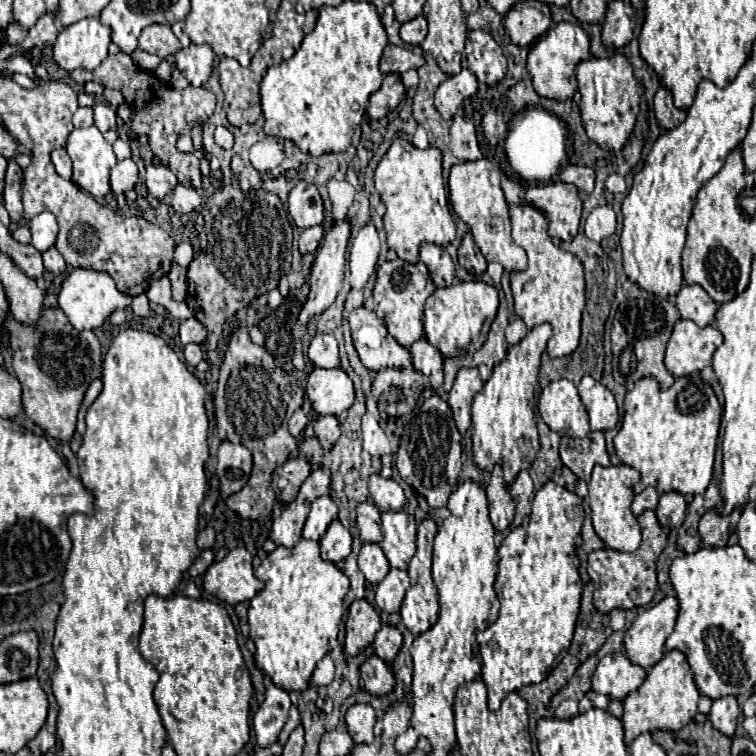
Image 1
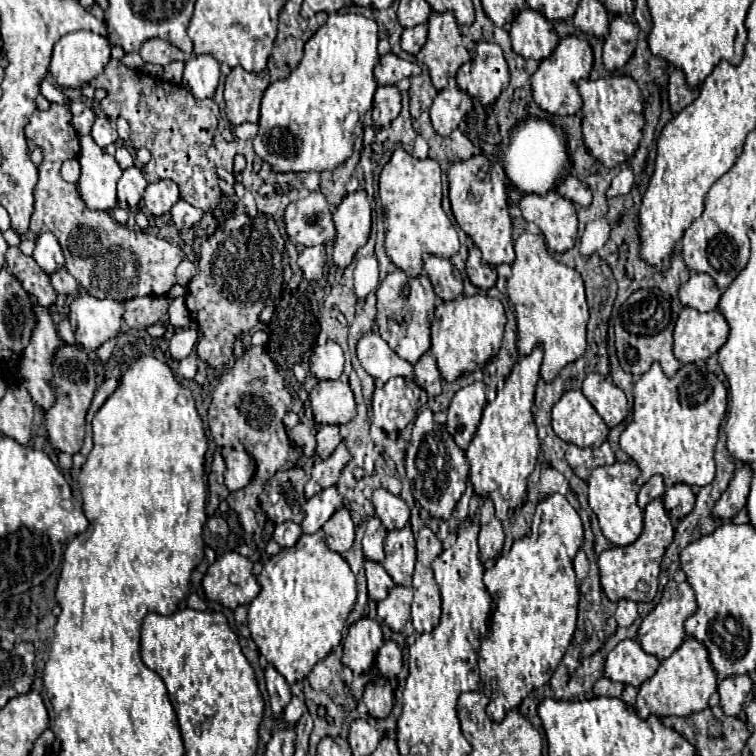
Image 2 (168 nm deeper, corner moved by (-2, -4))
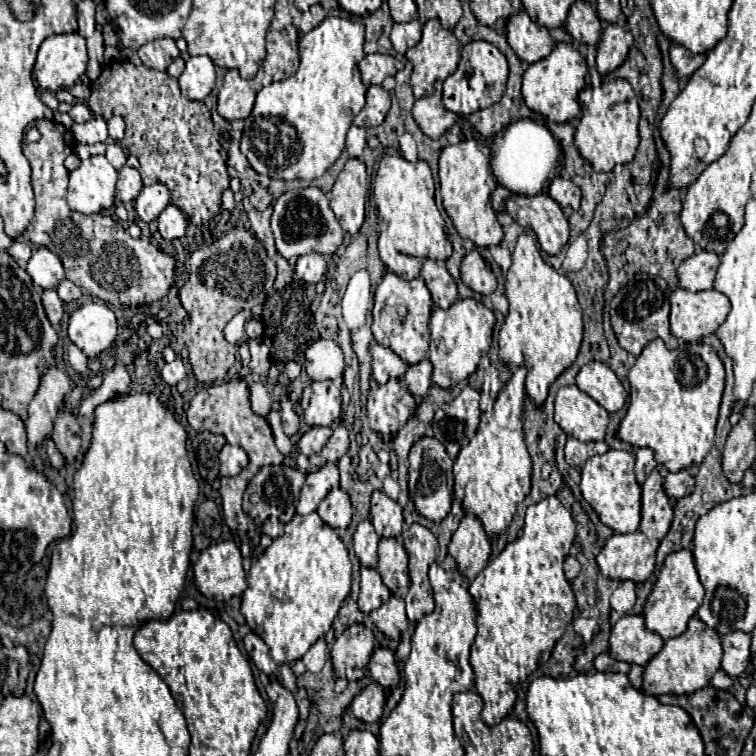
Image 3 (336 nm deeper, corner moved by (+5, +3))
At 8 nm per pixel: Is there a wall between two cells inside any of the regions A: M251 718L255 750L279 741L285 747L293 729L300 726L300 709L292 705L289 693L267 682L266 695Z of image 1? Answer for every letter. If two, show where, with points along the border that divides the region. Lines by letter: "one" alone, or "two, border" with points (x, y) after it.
A: two, border (292, 705), (287, 719), (278, 733), (278, 740)

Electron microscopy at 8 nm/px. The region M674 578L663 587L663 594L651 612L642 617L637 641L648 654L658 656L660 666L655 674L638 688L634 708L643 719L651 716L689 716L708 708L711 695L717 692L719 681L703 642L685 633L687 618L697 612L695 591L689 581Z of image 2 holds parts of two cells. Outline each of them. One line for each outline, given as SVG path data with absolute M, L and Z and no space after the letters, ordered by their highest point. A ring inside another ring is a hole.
M674 578L670 582L667 582L663 587L663 594L658 604L656 604L651 612L642 617L641 626L639 626L638 634L636 635L637 641L641 644L641 647L648 654L658 656L659 661L665 660L668 656L671 656L686 639L685 622L687 618L693 616L697 612L698 604L696 602L695 591L689 581L681 579L679 584L678 579Z
M687 636L683 644L660 661L655 674L645 680L638 688L634 708L643 719L651 716L689 716L708 708L711 695L717 692L719 681L709 658L709 652L703 642L692 636Z

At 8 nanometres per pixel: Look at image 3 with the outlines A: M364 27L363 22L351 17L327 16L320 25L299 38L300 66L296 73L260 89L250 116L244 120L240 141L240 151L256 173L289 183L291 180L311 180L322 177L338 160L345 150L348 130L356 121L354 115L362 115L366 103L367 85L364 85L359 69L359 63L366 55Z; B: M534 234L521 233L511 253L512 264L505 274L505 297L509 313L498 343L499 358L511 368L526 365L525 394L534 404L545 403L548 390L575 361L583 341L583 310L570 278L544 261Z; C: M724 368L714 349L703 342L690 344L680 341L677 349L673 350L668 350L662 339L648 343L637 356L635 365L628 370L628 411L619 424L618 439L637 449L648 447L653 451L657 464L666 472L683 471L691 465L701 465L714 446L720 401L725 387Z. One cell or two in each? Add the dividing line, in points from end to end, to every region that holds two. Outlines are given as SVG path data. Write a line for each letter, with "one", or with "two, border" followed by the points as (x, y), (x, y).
A: one
B: one
C: one

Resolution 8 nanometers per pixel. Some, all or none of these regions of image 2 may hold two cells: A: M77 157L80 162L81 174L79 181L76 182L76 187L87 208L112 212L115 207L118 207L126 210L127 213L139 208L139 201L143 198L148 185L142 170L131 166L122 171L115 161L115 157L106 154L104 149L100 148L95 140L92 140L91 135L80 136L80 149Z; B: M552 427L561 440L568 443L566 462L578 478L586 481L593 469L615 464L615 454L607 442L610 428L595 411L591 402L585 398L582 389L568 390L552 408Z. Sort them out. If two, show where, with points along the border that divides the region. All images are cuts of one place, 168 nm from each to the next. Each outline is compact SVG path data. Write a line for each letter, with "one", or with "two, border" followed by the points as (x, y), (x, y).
A: two, border (123, 171), (115, 187), (118, 206)
B: two, border (606, 441), (599, 445), (585, 447), (574, 443), (568, 444)

